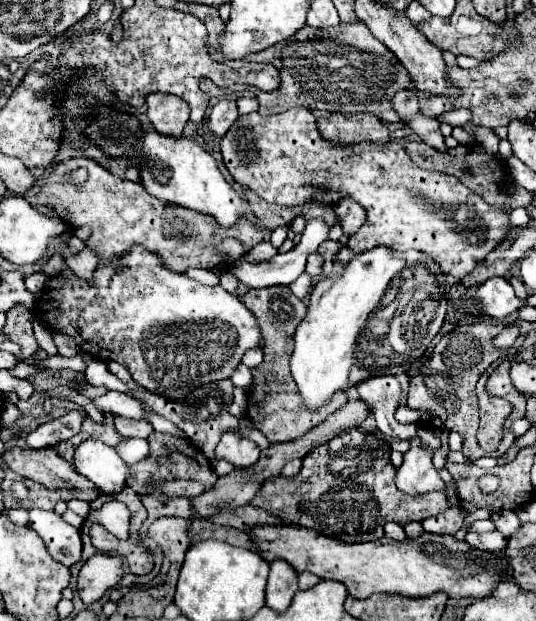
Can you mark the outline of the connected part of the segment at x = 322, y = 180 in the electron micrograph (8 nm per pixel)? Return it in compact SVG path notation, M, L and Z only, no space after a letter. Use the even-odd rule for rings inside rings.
M295 106L273 116L261 116L259 112L239 116L229 132L221 138L221 154L231 176L241 186L251 188L271 204L297 206L305 200L319 200L333 206L341 198L353 196L357 202L361 202L361 206L365 206L367 212L365 224L355 236L351 236L351 242L347 246L355 254L363 254L369 248L377 246L385 246L395 252L419 250L433 262L437 262L443 274L461 280L513 230L509 212L501 210L499 206L487 204L455 176L415 166L405 154L403 144L391 142L389 148L373 148L369 142L359 142L353 146L331 146L321 138L315 126L315 116L303 106Z

